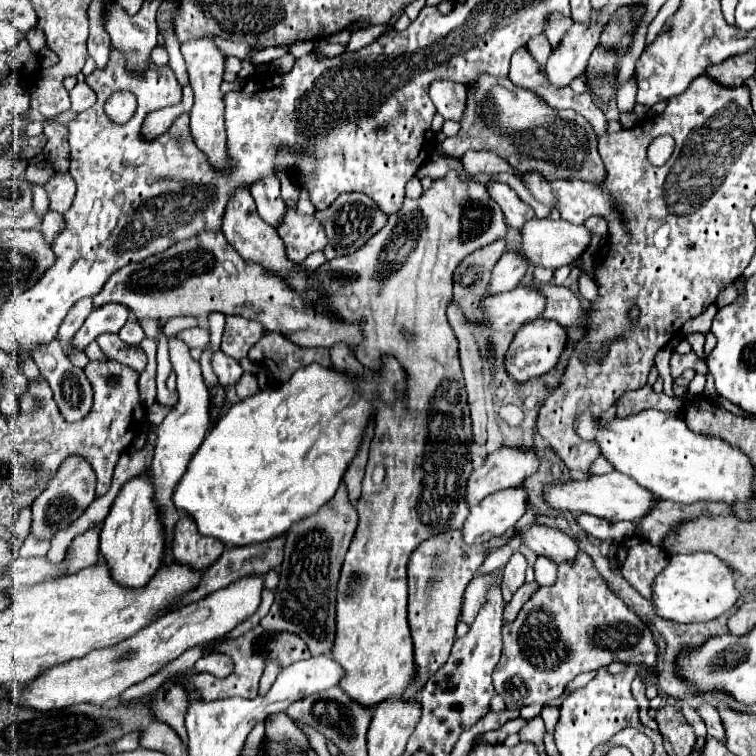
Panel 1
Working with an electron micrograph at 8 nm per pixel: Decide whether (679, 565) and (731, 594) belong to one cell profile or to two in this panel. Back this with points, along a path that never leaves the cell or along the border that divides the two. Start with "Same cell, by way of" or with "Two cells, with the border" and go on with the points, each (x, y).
Same cell, by way of (691, 572)

